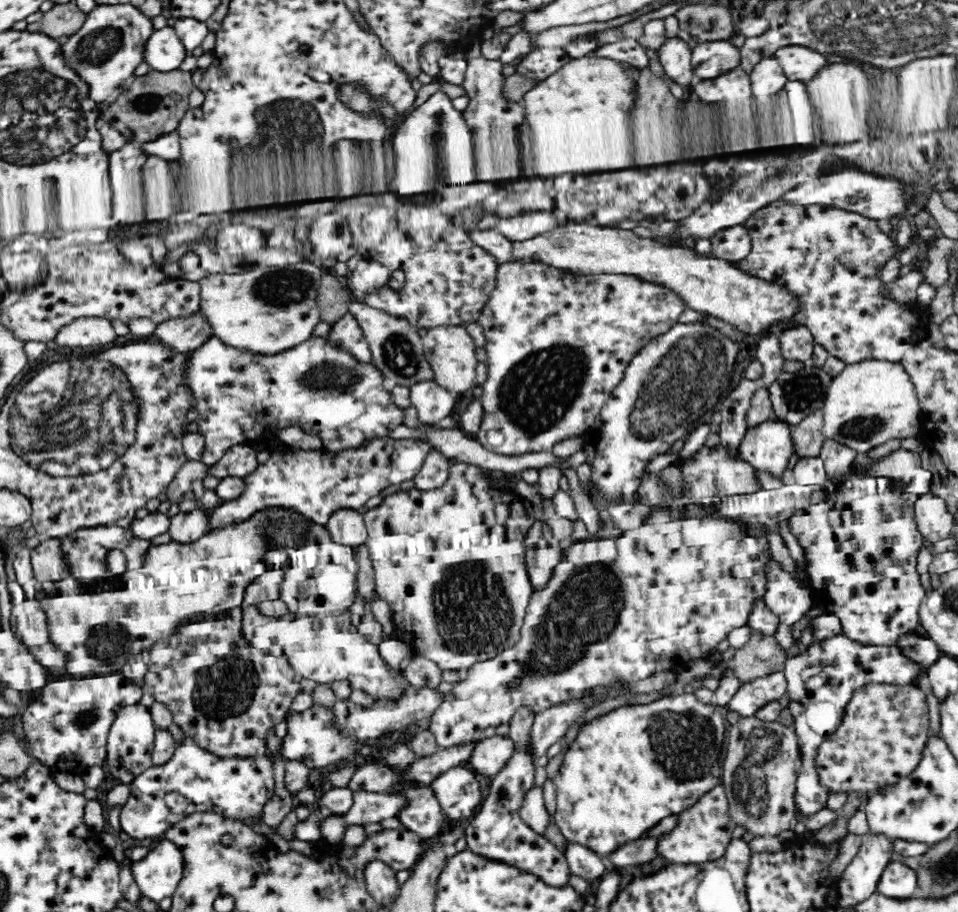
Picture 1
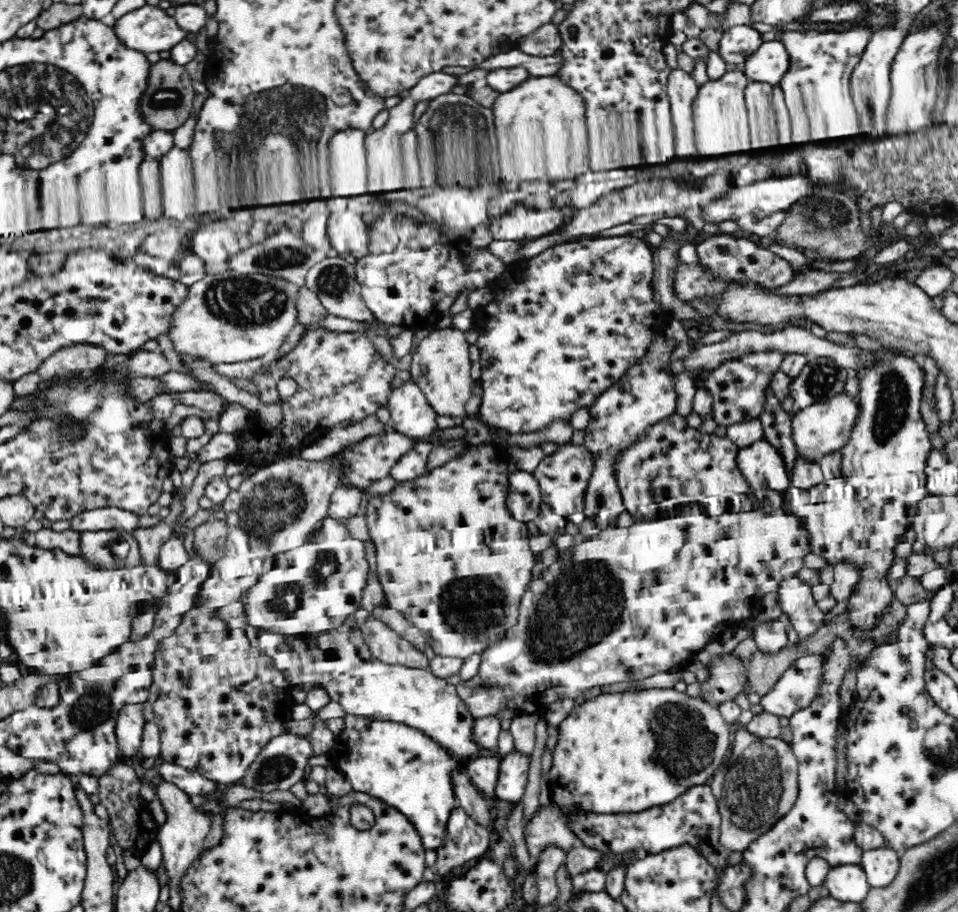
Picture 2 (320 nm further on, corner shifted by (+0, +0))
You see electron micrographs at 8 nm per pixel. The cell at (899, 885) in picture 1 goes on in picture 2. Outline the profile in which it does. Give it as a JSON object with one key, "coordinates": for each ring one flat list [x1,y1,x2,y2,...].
{"coordinates":[[886,847,866,850,860,865,871,888,886,888,897,878,900,864,897,851]]}

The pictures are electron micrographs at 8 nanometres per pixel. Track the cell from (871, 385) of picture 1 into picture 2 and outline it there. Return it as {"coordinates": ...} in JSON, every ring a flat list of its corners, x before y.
{"coordinates":[[842,391,822,404,812,404,804,410,795,413,792,418,792,438,796,443,799,456,806,457,808,461,818,463,826,454,840,450,848,444,852,428,860,418,860,401,857,395,850,396]]}

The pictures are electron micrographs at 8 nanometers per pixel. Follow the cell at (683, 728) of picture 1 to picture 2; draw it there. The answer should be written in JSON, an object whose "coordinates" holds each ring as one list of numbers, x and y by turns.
{"coordinates":[[650,688,639,692,626,692,625,694,600,694,588,700,581,700,570,712,570,715,559,724,558,744,554,748,553,764,548,774,548,795,550,802,554,803,563,816,570,814,636,814,650,810,654,806,666,806,666,803,676,800,690,787,708,784,720,766,726,750,731,748,732,733,730,723,724,718,720,710,708,704,700,696,692,697,686,692,679,692,674,688]]}

